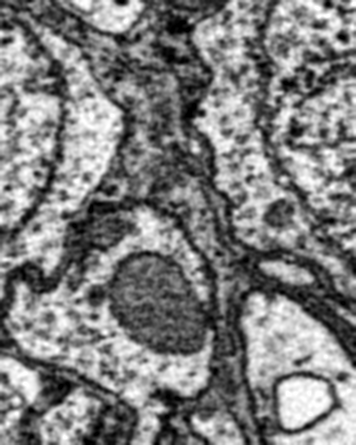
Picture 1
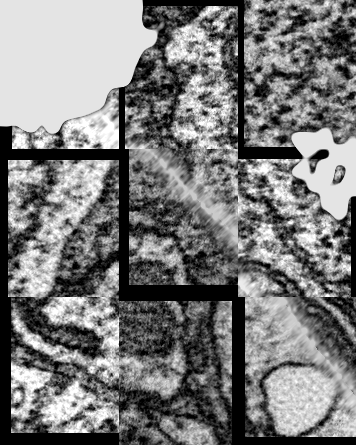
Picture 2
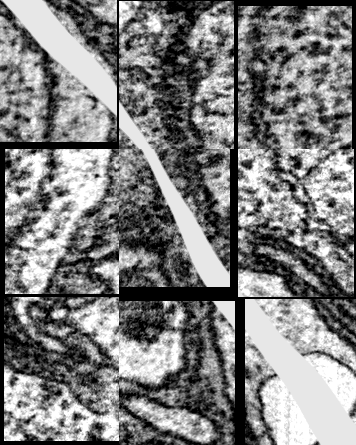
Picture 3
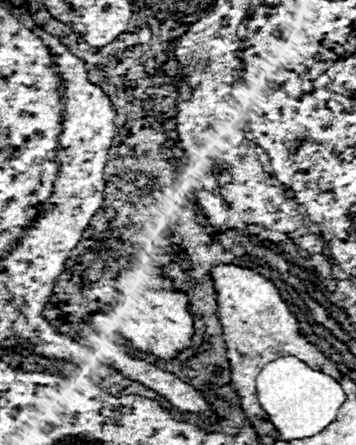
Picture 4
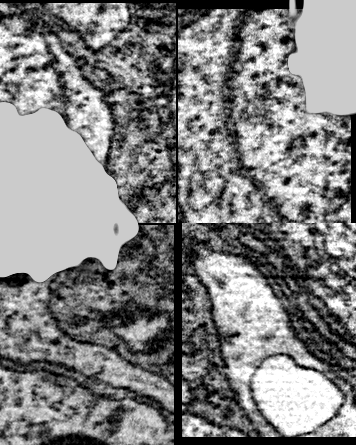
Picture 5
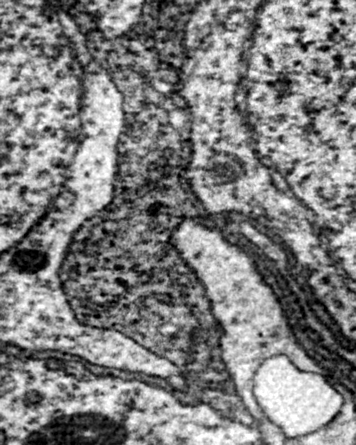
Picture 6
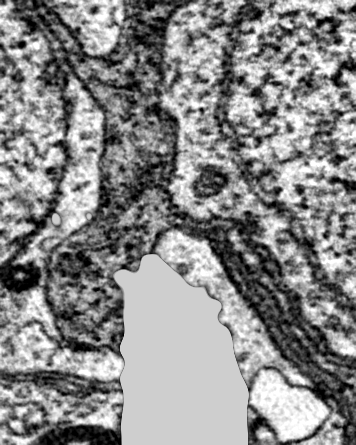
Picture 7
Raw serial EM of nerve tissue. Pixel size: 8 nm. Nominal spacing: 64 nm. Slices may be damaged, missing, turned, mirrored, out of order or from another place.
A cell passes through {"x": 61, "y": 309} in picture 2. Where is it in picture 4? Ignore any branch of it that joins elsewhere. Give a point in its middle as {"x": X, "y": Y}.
{"x": 149, "y": 314}

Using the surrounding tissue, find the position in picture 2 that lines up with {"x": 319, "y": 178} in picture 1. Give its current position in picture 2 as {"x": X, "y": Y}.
{"x": 289, "y": 188}

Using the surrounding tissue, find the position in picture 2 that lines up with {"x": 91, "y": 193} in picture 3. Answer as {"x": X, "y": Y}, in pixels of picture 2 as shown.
{"x": 86, "y": 214}

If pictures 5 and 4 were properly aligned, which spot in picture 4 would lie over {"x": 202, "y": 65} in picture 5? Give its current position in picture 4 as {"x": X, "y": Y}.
{"x": 205, "y": 62}

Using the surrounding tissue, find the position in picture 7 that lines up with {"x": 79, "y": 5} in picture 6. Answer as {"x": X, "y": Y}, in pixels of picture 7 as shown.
{"x": 63, "y": 20}

